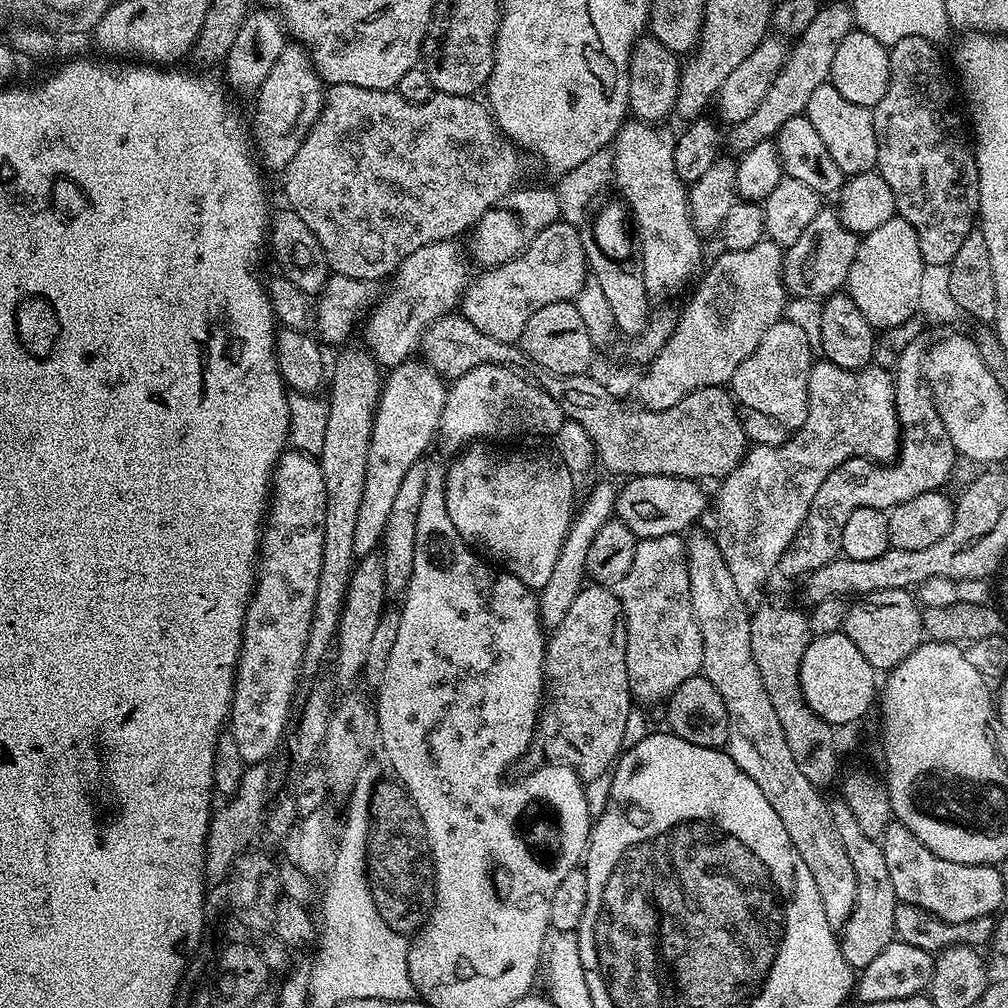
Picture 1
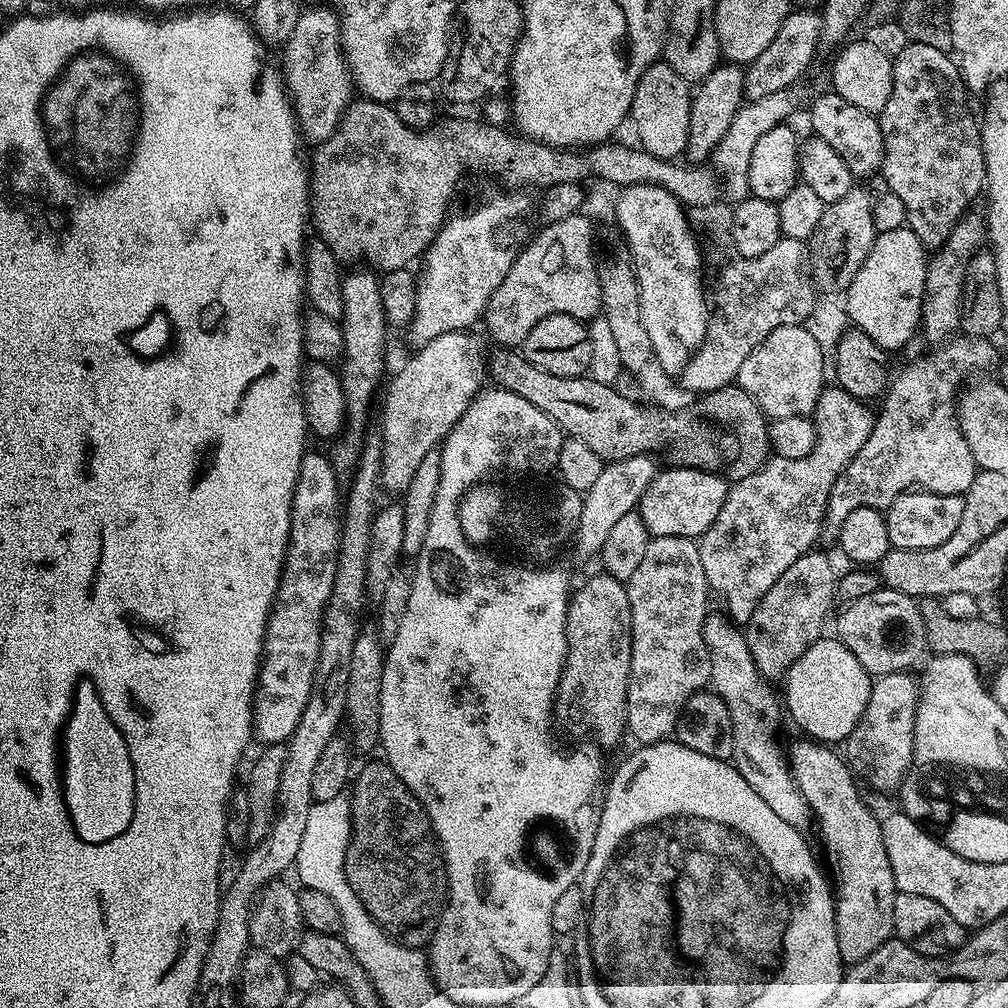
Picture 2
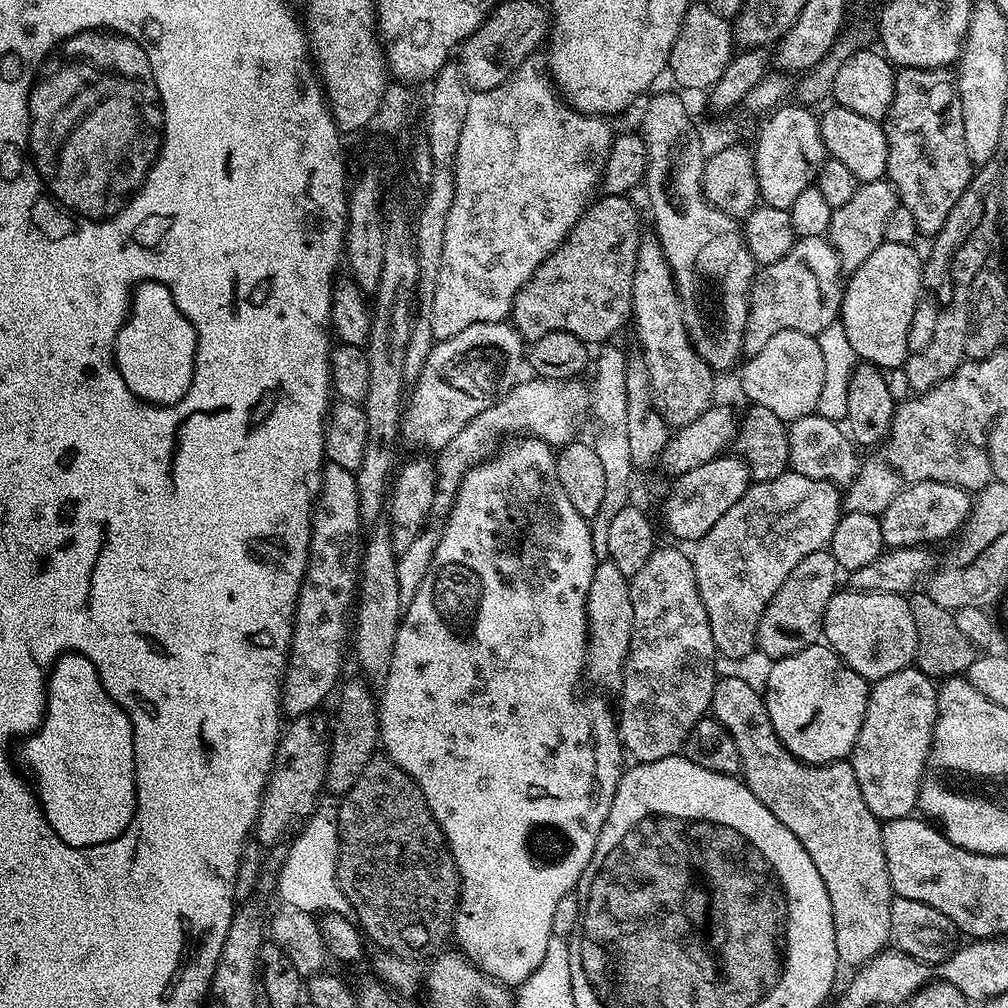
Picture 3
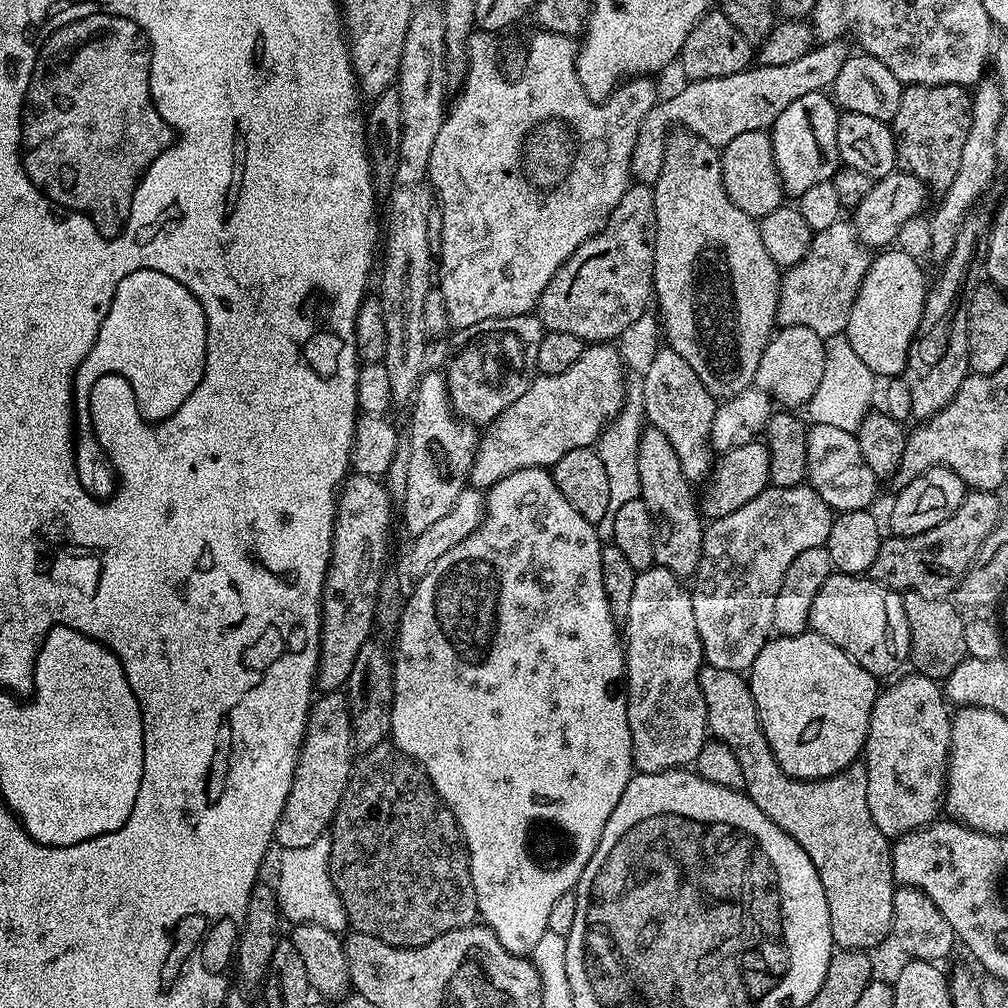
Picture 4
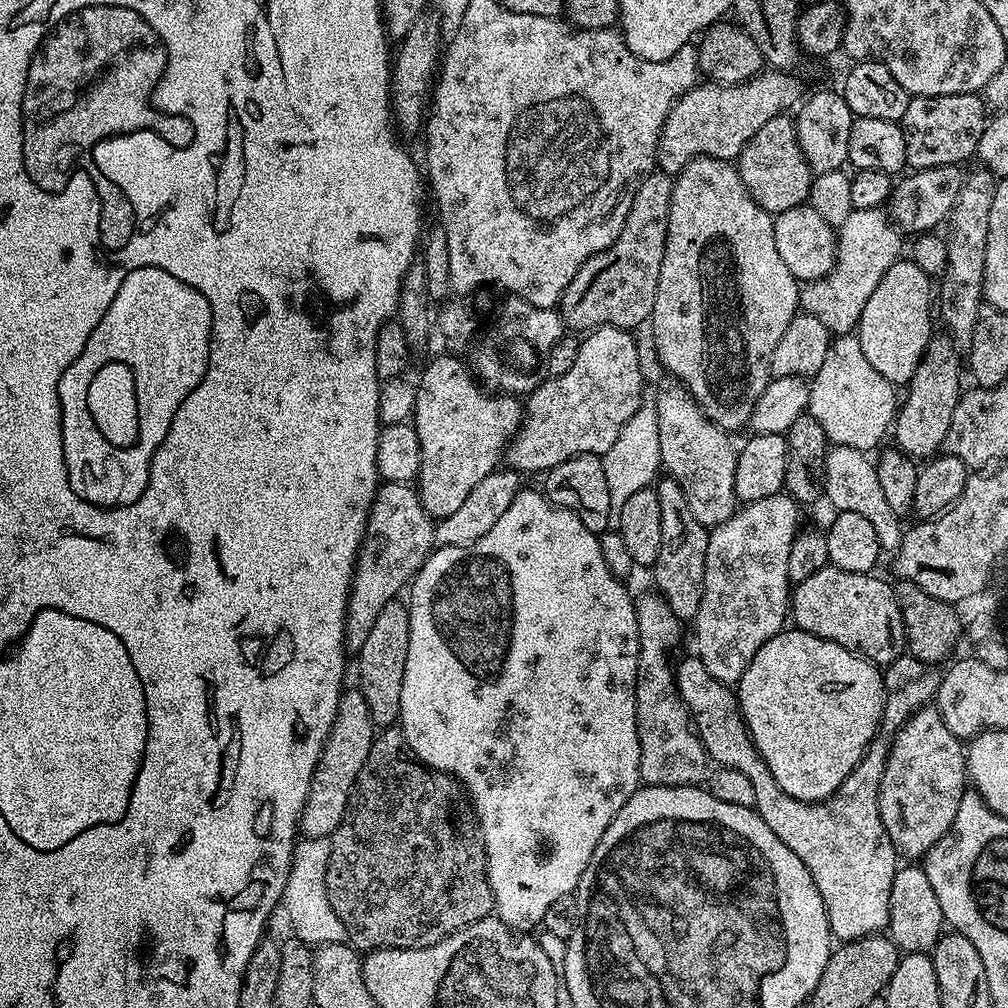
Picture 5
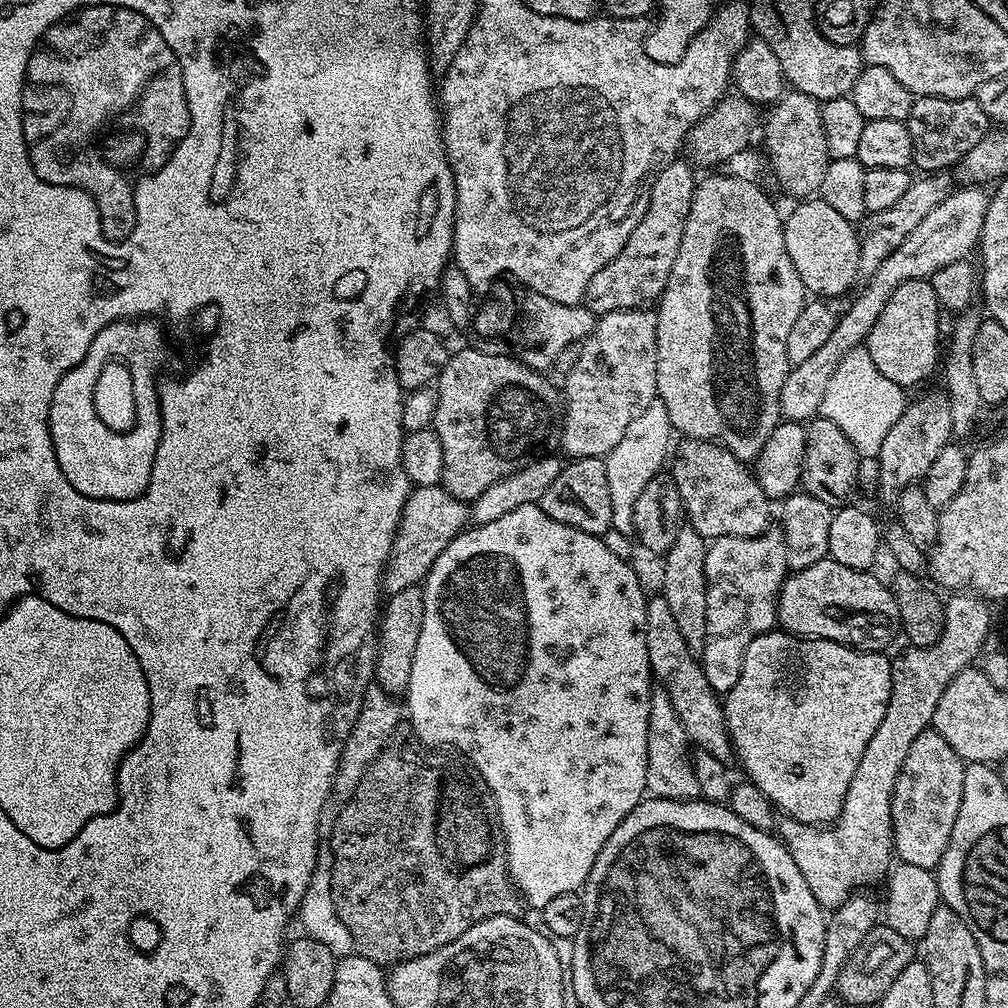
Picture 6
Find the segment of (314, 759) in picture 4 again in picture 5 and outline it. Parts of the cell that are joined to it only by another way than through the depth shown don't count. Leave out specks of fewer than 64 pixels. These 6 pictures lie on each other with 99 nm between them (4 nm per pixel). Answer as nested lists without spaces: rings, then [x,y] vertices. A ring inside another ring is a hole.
[[[349,687],[340,697],[336,721],[330,730],[328,741],[324,744],[308,797],[300,812],[298,832],[301,837],[309,840],[323,836],[331,837],[332,833],[338,830],[348,809],[354,782],[358,782],[358,774],[362,766],[366,766],[370,746],[377,735],[377,729],[370,718],[370,706],[366,706],[366,698],[359,687]]]

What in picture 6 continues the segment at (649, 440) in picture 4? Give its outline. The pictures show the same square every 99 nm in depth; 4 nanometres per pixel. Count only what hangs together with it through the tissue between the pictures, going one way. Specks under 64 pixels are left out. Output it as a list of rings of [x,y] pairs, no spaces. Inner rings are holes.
[[[681,526],[674,545],[664,554],[662,588],[660,588],[660,594],[666,598],[677,622],[678,634],[682,634],[686,646],[698,658],[704,655],[704,639],[706,638],[707,553],[708,544],[704,537],[690,526]]]

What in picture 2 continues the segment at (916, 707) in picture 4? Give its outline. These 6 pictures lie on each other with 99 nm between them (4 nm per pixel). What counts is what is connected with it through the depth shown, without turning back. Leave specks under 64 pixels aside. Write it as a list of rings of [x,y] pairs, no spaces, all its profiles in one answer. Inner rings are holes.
[[[895,672],[873,679],[870,702],[858,718],[858,726],[842,741],[842,755],[853,776],[864,780],[876,792],[895,793],[912,762],[912,735],[916,725],[916,703],[920,697],[918,680],[908,672]]]

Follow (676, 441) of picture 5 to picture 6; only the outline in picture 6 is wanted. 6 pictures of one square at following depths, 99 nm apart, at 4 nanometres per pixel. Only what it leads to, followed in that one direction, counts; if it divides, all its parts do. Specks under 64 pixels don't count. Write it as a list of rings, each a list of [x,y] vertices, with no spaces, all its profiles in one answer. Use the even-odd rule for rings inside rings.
[[[684,438],[679,442],[680,449],[677,452],[675,449],[670,460],[670,475],[684,503],[687,523],[696,533],[704,537],[705,541],[711,542],[723,536],[760,536],[769,531],[768,519],[772,516],[773,505],[762,486],[756,483],[756,477],[745,461],[734,458],[730,450],[726,450],[721,444],[713,444],[711,440]]]

